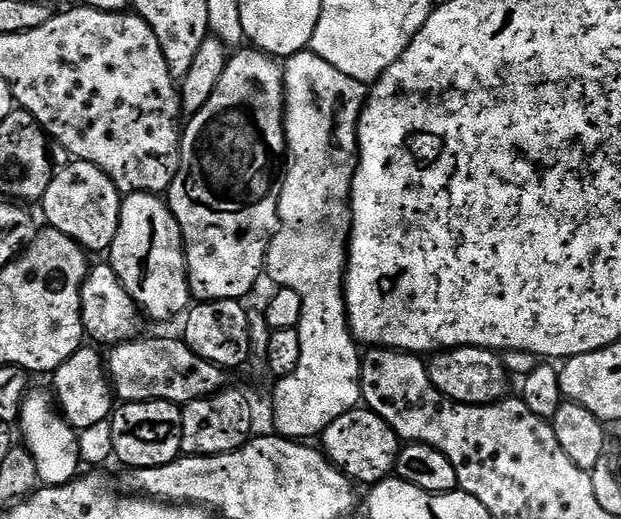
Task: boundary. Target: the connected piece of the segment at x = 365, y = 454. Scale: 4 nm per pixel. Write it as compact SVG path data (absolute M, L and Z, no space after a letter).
M366 410L346 412L337 418L337 422L331 423L322 433L322 440L322 449L330 462L343 471L344 475L356 483L363 482L366 486L379 483L394 471L401 447L399 437L389 424L377 414Z

